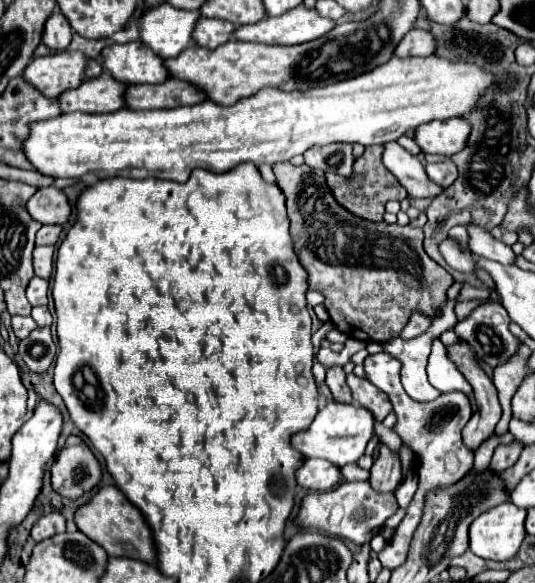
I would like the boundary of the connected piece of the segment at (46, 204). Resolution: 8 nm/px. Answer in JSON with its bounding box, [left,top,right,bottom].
[25,186,71,224]

